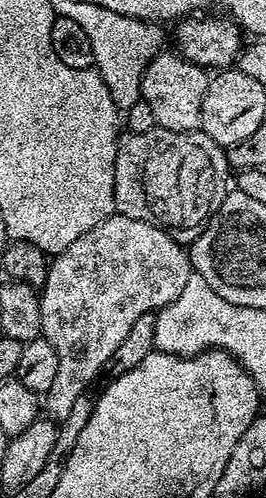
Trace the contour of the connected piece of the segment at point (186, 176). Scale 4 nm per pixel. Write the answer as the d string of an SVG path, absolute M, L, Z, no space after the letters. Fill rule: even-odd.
M156 126L147 132L127 131L119 135L114 167L115 213L163 228L183 246L193 244L216 208L214 191L217 190L218 184L214 181L214 164L210 161L210 151L215 151L215 148L214 140L200 130L173 132Z

